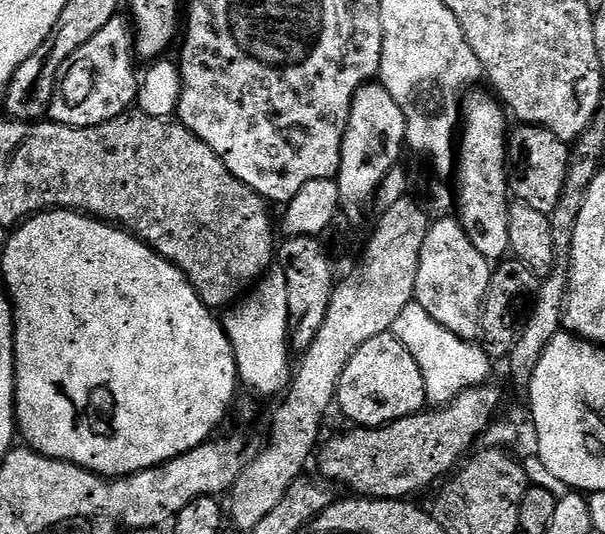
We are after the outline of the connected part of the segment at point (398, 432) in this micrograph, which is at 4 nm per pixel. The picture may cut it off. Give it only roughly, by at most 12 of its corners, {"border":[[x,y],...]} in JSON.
{"border":[[484,384],[443,408],[349,428],[320,477],[362,498],[440,483],[498,417]]}

